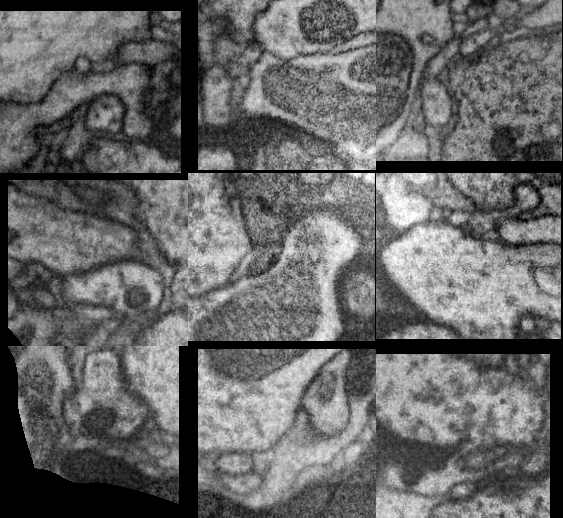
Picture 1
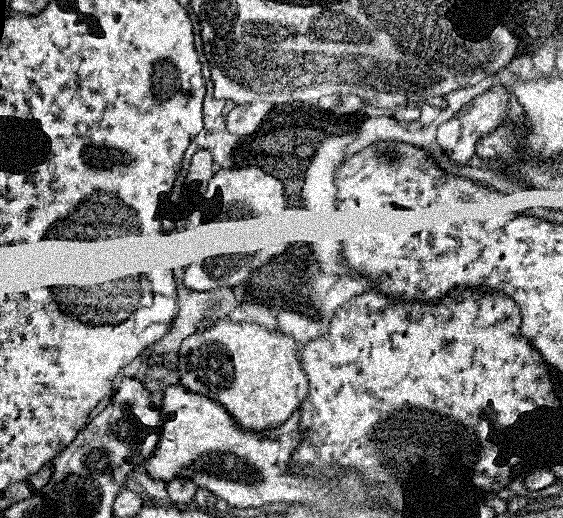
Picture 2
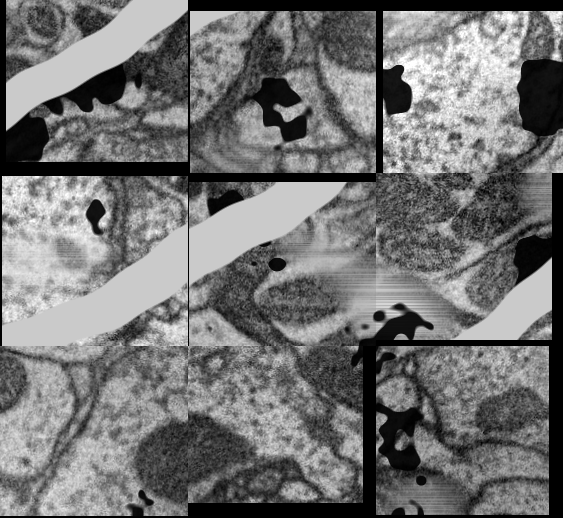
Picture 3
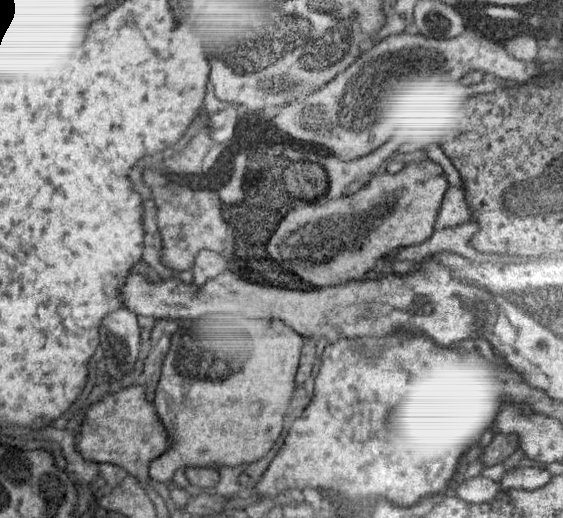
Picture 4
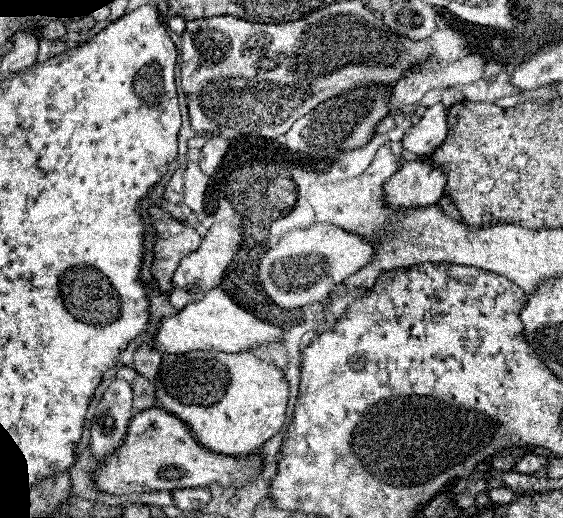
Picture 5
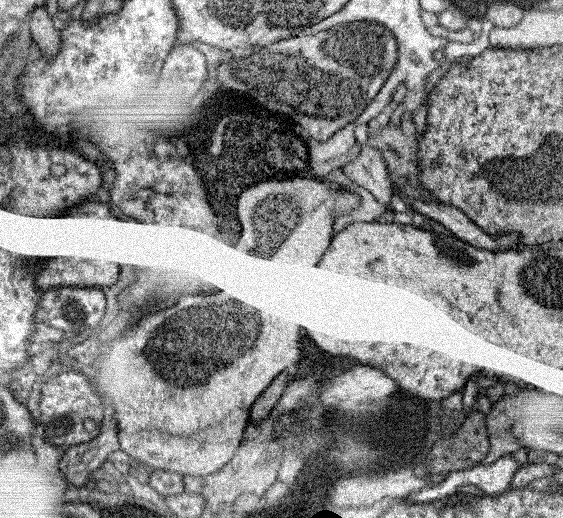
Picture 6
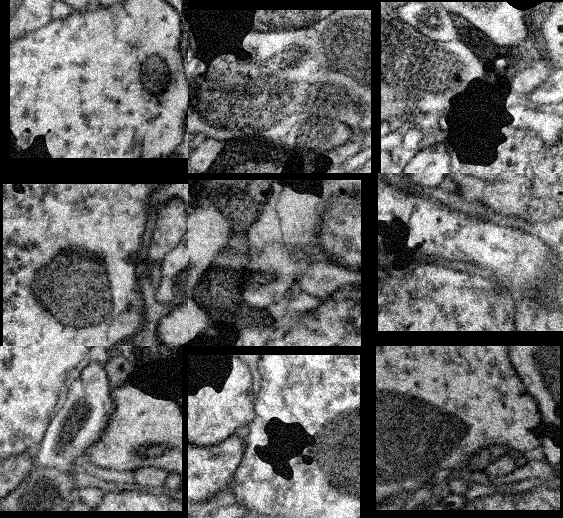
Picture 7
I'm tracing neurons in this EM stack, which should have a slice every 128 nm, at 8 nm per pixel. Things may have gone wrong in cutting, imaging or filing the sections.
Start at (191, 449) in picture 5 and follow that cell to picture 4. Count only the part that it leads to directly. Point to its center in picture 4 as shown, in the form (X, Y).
(122, 429)

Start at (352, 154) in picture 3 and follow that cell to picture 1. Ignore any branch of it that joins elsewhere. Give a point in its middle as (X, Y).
(237, 464)

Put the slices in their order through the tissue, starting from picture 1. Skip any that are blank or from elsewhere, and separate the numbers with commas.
1, 6, 4, 3, 5, 7, 2

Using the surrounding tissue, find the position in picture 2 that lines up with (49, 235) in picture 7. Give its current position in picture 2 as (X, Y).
(70, 191)

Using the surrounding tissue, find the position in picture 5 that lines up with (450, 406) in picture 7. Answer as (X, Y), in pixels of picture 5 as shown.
(481, 404)

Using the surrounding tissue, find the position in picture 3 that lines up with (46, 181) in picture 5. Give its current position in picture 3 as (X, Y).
(421, 143)

